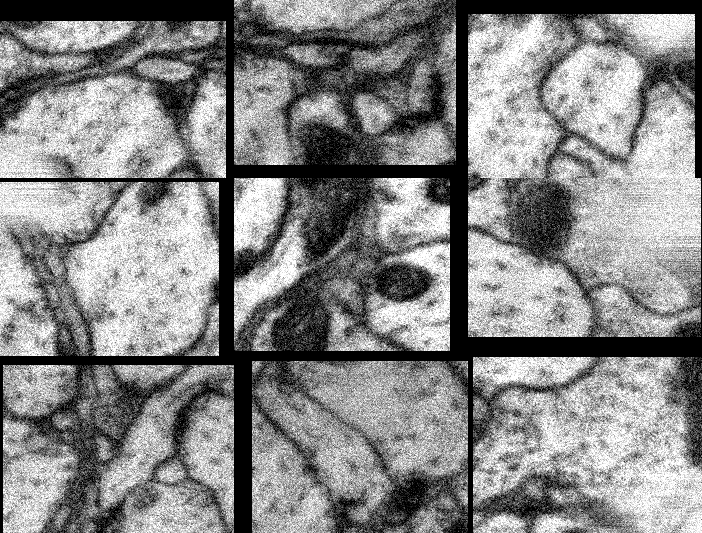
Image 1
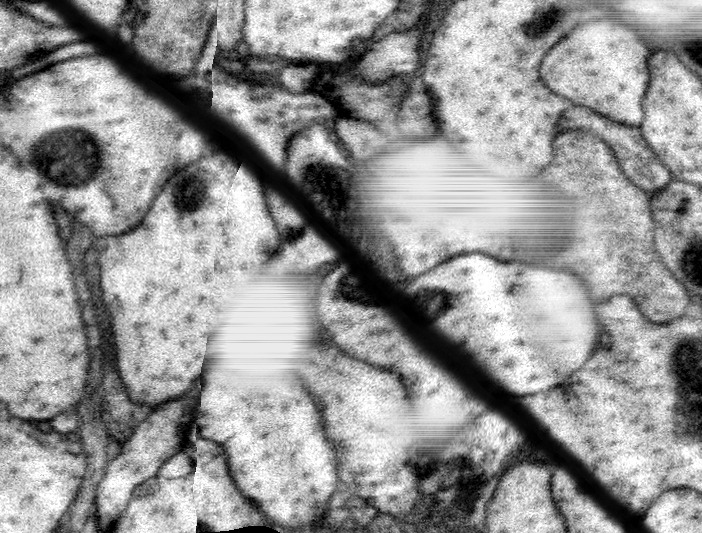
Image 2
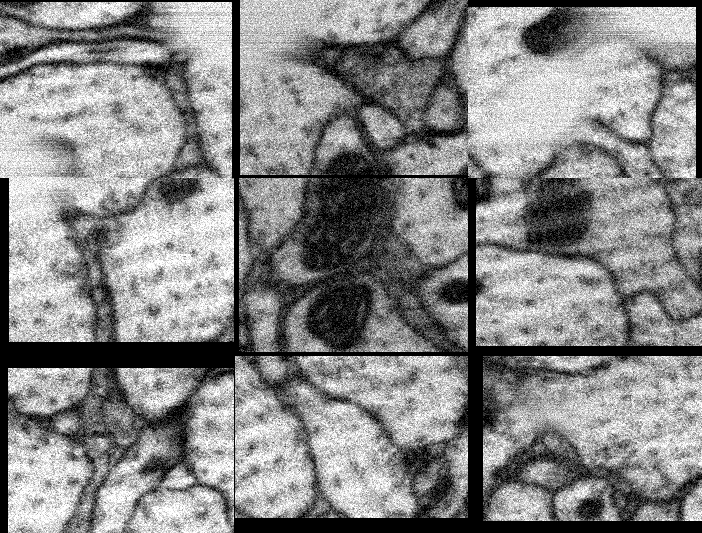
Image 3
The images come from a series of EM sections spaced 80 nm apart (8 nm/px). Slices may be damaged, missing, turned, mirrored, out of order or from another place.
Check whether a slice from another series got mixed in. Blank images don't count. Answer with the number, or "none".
none

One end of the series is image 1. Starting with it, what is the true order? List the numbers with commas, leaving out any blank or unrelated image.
1, 2, 3

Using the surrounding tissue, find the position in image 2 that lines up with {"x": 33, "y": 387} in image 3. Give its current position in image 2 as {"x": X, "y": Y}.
{"x": 28, "y": 391}

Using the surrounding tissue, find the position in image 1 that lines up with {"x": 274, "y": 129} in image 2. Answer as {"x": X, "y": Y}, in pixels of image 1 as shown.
{"x": 284, "y": 94}

